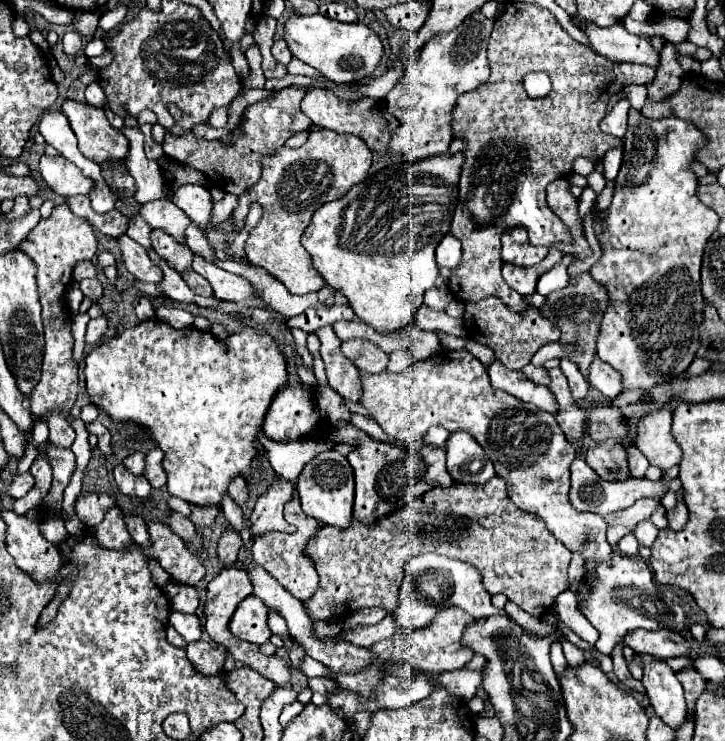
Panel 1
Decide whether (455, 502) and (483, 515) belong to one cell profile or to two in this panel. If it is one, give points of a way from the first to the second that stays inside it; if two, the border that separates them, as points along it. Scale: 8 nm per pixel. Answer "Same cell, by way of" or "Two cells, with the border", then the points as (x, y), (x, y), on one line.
Same cell, by way of (466, 509)

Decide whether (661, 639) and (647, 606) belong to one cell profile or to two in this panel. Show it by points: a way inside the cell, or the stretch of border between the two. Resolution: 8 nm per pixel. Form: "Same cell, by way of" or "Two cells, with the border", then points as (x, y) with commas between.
Two cells, with the border (623, 639), (625, 633), (630, 633), (636, 631), (637, 629), (644, 629), (649, 631), (668, 629), (669, 631), (679, 632), (681, 634)

